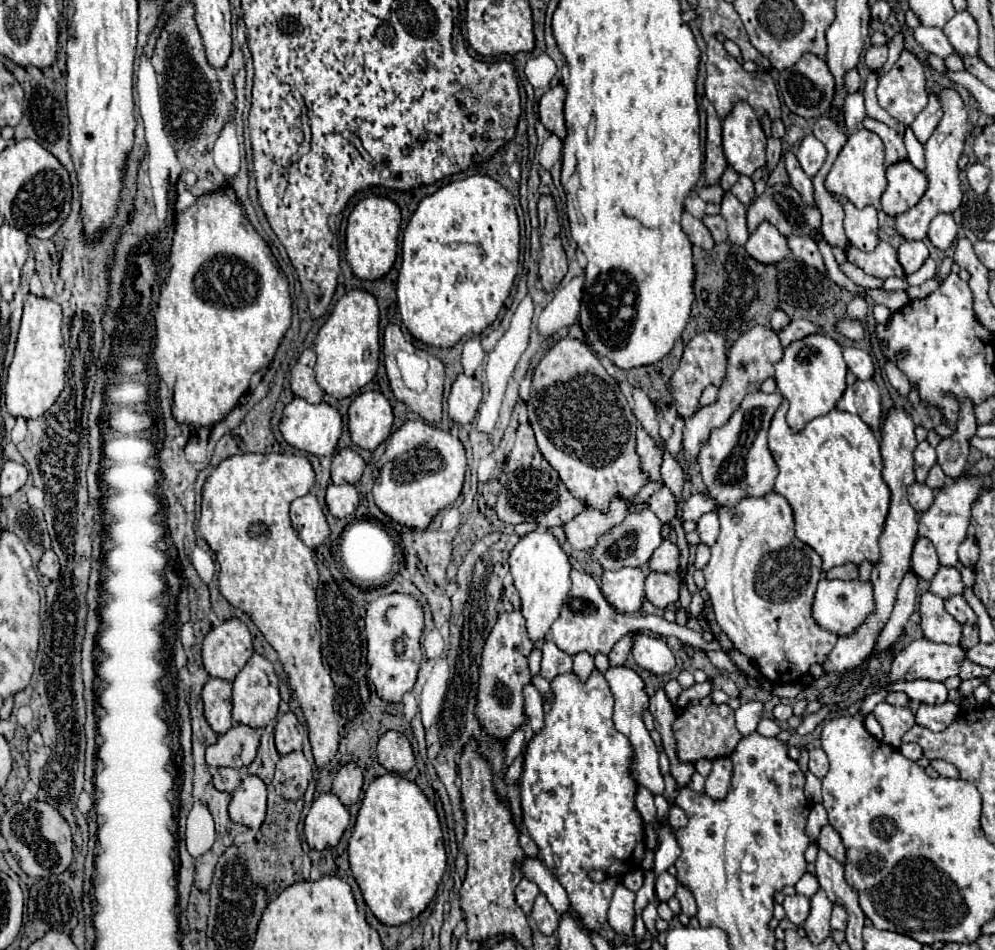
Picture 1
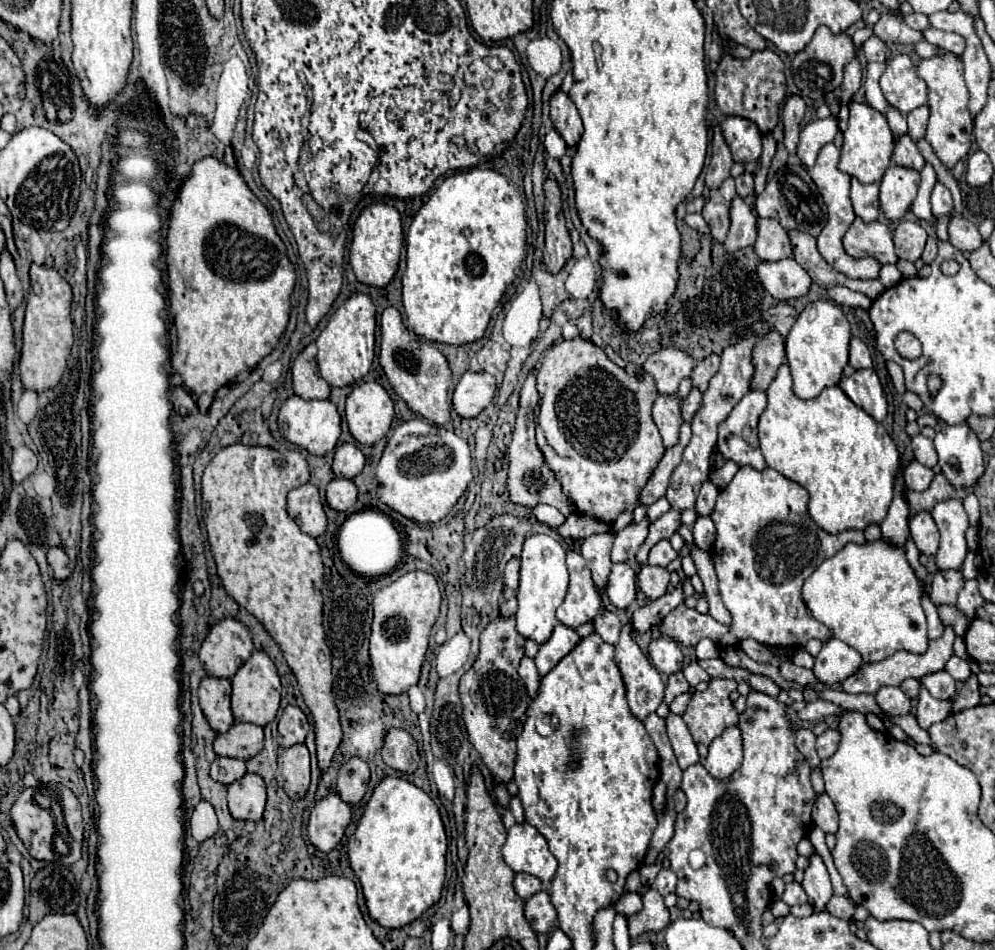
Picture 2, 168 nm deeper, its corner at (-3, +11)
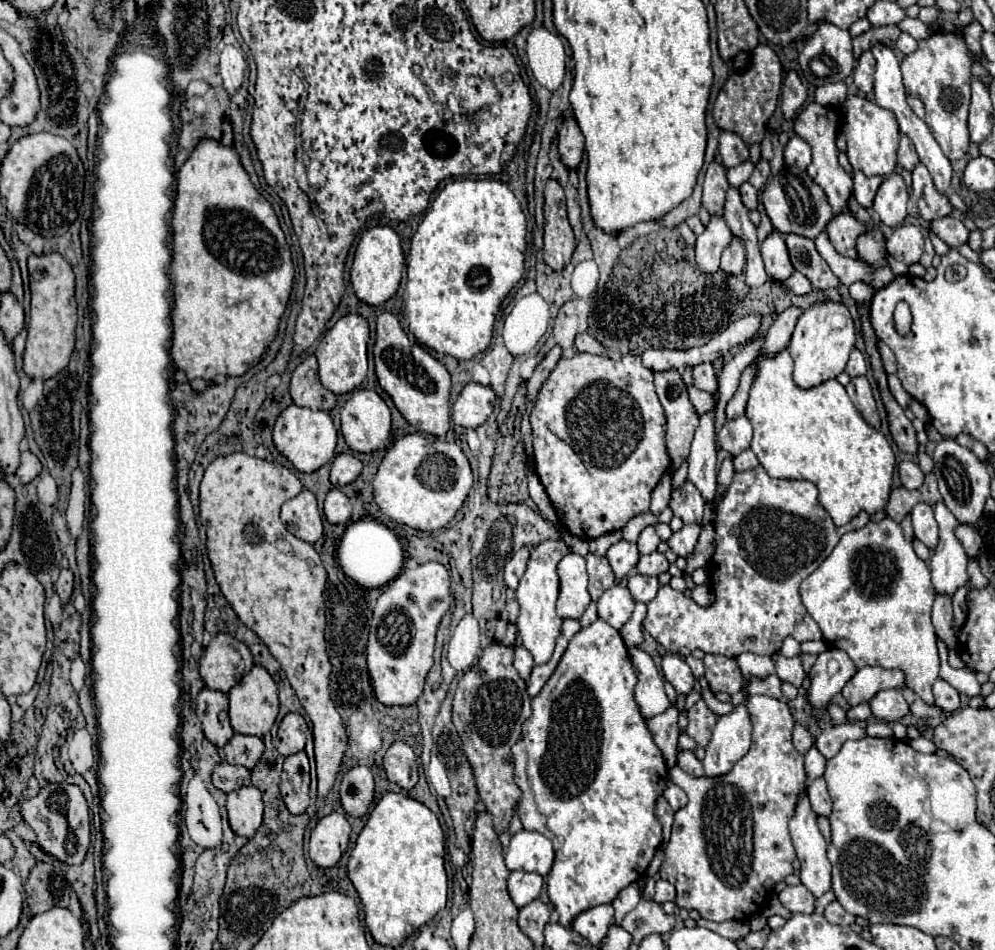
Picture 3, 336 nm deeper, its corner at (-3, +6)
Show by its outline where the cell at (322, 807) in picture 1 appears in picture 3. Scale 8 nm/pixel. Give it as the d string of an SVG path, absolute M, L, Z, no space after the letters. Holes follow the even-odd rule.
M330 812L320 818L310 834L308 854L320 868L332 868L338 864L350 842L350 824L342 812Z

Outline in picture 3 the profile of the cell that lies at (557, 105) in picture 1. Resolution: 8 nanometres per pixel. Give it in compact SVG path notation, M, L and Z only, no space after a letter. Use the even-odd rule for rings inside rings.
M564 118L562 128L558 132L558 150L560 158L568 168L578 168L584 156L584 136L574 118Z

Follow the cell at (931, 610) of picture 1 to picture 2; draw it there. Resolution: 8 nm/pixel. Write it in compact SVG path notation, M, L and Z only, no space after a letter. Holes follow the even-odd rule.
M940 605L938 607L938 613L940 613L942 623L944 625L952 625L958 635L964 635L966 629L968 629L968 625L970 625L970 621L972 621L972 619L964 617L954 605Z

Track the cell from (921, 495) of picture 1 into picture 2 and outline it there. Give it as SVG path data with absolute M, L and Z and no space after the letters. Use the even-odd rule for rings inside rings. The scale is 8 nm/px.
M910 461L906 467L904 467L904 483L906 483L906 489L912 489L912 491L924 491L930 481L932 481L934 473L930 467L924 467L922 463L918 461Z

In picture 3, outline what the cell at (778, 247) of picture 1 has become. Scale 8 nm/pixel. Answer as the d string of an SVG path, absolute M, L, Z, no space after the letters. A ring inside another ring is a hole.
M772 232L762 244L760 244L762 260L766 264L766 272L774 280L784 280L792 274L792 262L788 258L788 248L780 232Z

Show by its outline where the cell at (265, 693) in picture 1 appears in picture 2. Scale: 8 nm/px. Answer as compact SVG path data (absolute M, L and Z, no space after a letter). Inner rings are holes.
M254 651L250 659L232 677L232 713L236 721L254 723L262 727L274 721L280 707L280 691L282 687L272 659L264 651Z

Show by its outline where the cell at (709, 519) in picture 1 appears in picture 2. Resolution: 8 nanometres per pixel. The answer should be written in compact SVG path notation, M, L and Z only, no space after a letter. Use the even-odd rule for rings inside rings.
M706 479L706 481L702 483L700 495L698 495L698 499L696 499L696 511L698 511L700 515L704 515L704 517L710 515L710 513L714 511L716 497L718 497L718 487L716 487L710 479Z

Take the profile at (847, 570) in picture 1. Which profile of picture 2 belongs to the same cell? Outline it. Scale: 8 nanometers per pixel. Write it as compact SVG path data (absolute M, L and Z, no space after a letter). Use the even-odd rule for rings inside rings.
M740 467L730 485L720 491L714 513L710 515L716 525L716 541L712 547L712 563L718 573L718 585L720 595L724 601L724 607L730 611L732 623L722 625L708 613L701 614L696 609L688 608L681 603L676 609L672 609L662 621L658 621L658 629L662 635L668 635L670 639L682 643L684 647L692 647L700 639L710 638L720 649L736 647L742 639L756 639L758 643L770 645L770 647L804 647L808 639L822 639L828 641L832 637L830 629L816 621L812 613L808 611L806 603L802 601L802 585L814 573L814 569L834 553L838 553L848 541L852 543L864 543L864 531L860 529L846 529L838 535L826 533L822 527L814 525L810 521L808 513L808 491L798 485L792 479L786 479L778 471L766 467L762 471L754 467Z

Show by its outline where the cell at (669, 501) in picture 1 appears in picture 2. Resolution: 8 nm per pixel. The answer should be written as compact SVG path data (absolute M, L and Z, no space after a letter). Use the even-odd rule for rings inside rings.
M662 497L662 499L658 499L656 503L652 503L652 505L648 507L648 521L654 523L654 521L656 521L658 517L662 517L666 511L670 511L670 503L668 503L666 497Z

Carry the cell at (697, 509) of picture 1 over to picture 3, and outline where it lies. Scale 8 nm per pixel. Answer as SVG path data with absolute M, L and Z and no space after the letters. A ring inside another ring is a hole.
M746 450L746 452L742 452L742 454L738 454L738 456L734 458L734 470L736 470L736 472L750 470L750 468L754 468L754 466L758 466L758 458L754 456L752 450Z

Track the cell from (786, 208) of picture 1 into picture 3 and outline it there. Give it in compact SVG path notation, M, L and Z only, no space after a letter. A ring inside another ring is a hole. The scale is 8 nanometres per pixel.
M796 166L784 168L766 184L766 188L762 190L762 204L774 230L778 230L780 234L794 232L798 236L814 240L820 232L824 232L828 222L832 220L832 208L826 202L822 188L804 170L798 170Z

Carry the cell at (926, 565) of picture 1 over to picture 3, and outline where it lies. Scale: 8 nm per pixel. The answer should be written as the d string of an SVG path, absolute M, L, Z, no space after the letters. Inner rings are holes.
M916 504L910 516L912 516L912 526L914 526L916 538L920 542L924 542L930 550L934 550L934 546L938 544L938 524L934 520L932 506Z

